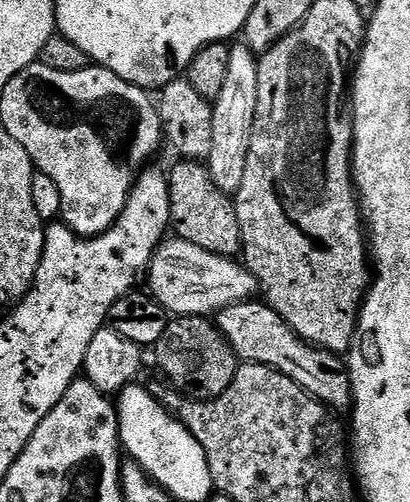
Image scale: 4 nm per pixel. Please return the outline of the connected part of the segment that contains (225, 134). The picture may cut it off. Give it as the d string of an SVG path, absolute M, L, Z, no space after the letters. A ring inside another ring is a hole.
M235 43L230 49L224 86L212 102L212 154L208 167L212 182L216 182L220 190L231 194L240 190L240 182L244 182L244 166L248 166L248 150L252 146L252 130L256 122L256 98L260 94L258 62L259 57L247 44Z

